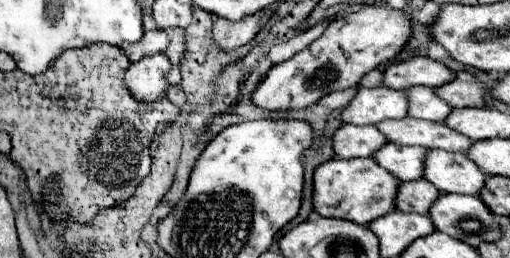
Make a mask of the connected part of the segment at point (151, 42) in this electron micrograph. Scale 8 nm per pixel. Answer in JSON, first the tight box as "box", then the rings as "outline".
{"box":[122,30,170,62],"outline":[[[154,30],[154,32],[146,32],[144,38],[136,46],[124,46],[122,50],[126,52],[130,62],[138,62],[144,56],[166,52],[168,44],[170,44],[168,34],[164,30]]]}

